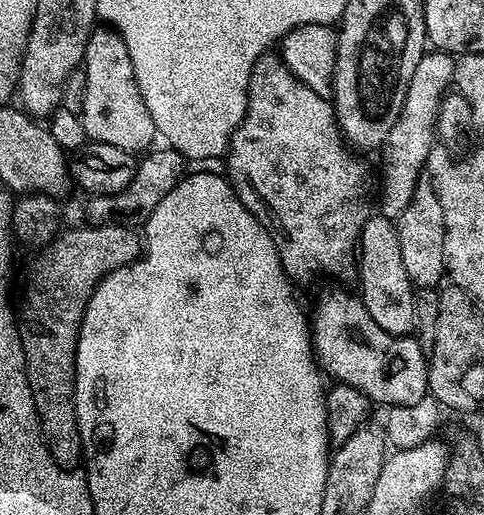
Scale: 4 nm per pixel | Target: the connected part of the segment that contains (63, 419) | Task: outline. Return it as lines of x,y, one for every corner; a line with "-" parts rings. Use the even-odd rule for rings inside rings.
87,224
84,227
84,230
64,229
55,241
40,253
43,255
32,264
31,271
27,274
27,291
23,294
23,303
20,306
18,303
17,306
19,339
23,345
25,369
37,408
39,427
43,429
43,441
46,442
53,460
62,470
75,470
83,458
83,441
75,415
75,349
85,308
97,284
105,275
122,266
128,266
141,253
140,235
130,226

